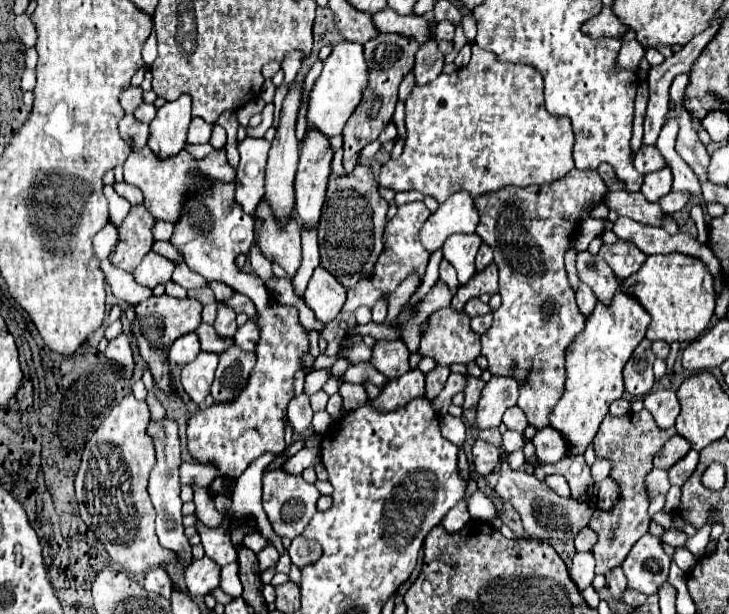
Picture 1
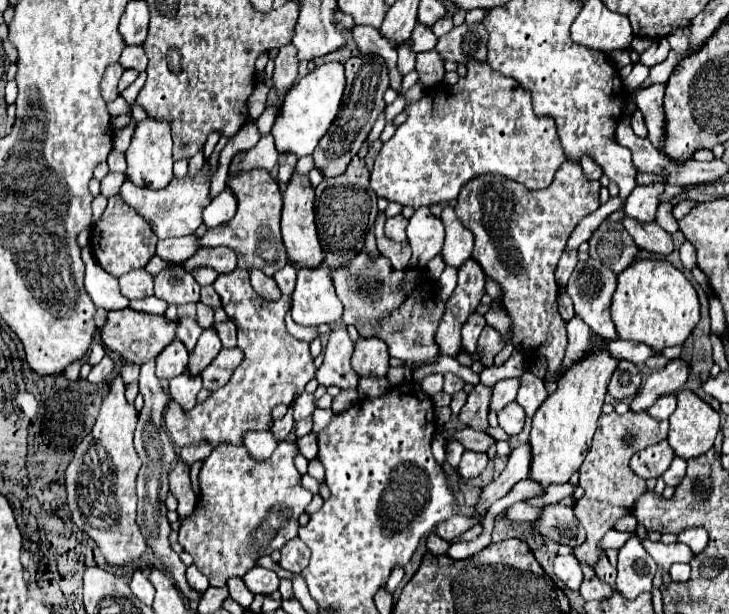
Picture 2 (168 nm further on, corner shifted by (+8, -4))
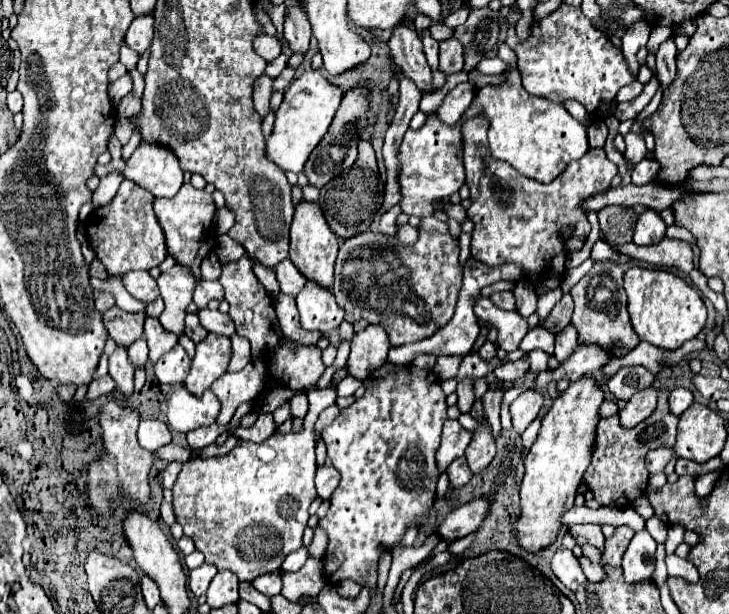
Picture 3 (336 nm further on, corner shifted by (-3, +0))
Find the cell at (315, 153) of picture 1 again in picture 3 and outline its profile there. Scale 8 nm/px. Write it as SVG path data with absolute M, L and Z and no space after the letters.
M302 201L296 207L294 221L290 227L290 261L296 265L296 269L308 279L318 283L324 289L332 289L332 275L334 275L334 261L338 253L338 239L330 231L318 203L306 203Z

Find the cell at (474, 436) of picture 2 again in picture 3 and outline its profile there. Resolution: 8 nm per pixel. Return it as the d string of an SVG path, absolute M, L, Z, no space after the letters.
M448 419L448 421L444 423L442 443L440 443L440 449L436 451L436 465L438 465L440 473L444 473L446 467L448 467L454 459L462 457L462 453L464 453L466 447L468 447L468 443L472 441L470 437L472 437L470 431L462 429L458 421Z

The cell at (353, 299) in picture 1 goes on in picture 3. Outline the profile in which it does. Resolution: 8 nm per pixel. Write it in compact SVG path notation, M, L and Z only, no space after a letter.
M392 207L392 211L387 211L380 217L380 231L382 233L394 233L396 229L398 229L398 223L396 223L396 219L398 219L398 215L402 213L402 209L400 207Z

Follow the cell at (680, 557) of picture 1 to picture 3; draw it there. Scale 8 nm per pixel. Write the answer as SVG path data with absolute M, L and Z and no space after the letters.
M666 555L666 567L668 567L668 575L670 577L682 577L686 581L696 581L698 579L696 567L686 563L686 559L682 559L682 557Z

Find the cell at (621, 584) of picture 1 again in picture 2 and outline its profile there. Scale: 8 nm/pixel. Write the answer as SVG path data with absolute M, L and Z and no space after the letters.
M615 549L605 551L605 555L601 557L601 563L597 563L595 573L601 581L615 583L615 577L617 577L617 551Z

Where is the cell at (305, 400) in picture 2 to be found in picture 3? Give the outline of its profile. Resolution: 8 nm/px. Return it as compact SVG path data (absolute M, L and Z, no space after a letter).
M296 395L296 397L290 399L290 413L292 413L292 417L304 419L306 411L308 411L308 399L306 399L306 395Z

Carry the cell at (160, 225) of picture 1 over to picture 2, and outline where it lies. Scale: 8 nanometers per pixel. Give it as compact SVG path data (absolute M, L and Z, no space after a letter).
M189 235L189 237L175 237L175 239L161 239L157 243L157 255L161 259L173 261L177 265L187 261L191 255L195 255L197 249L199 249L199 241L193 235Z

